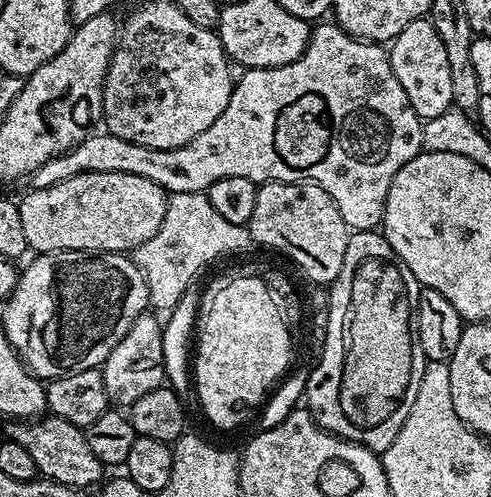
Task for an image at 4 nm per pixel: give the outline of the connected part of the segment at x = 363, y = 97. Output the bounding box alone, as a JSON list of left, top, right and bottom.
[29,21,424,231]

